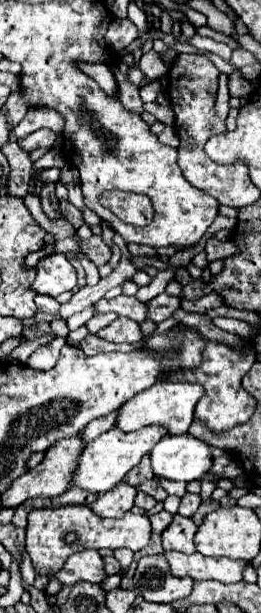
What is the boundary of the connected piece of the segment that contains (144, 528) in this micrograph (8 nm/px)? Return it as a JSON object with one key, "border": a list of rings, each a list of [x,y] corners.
{"border":[[[69,504],[61,508],[39,508],[31,510],[27,516],[25,528],[25,548],[33,560],[37,574],[49,576],[59,570],[69,554],[87,550],[87,548],[129,548],[133,552],[143,550],[151,540],[151,522],[147,516],[135,516],[131,512],[123,514],[121,518],[101,518],[91,512],[89,506],[83,504]]]}

